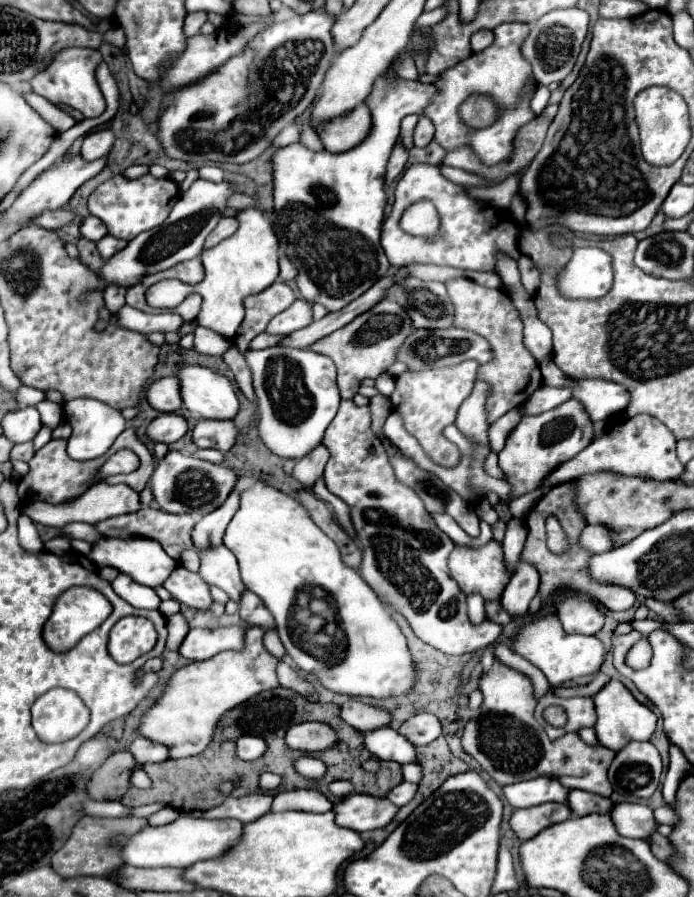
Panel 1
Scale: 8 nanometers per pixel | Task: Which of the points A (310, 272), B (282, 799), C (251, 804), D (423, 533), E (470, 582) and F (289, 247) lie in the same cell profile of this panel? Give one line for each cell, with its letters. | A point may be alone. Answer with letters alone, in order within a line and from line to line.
A F
B
C
D
E

